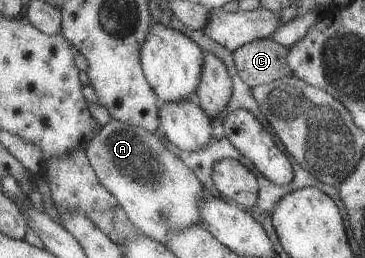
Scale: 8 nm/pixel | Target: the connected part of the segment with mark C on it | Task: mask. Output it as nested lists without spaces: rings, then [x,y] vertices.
[[[256,39],[232,51],[232,58],[240,80],[248,88],[268,84],[292,72],[286,66],[288,47],[271,39]]]

